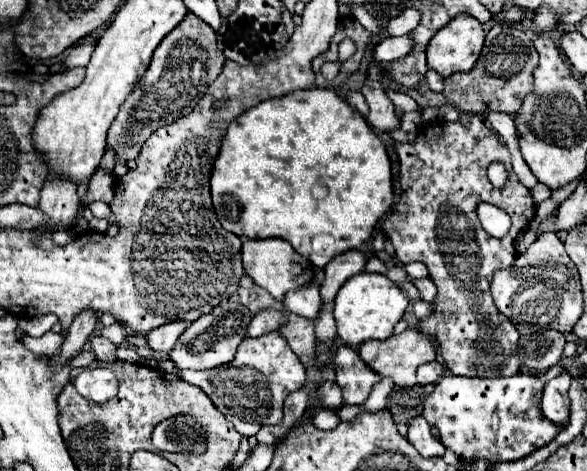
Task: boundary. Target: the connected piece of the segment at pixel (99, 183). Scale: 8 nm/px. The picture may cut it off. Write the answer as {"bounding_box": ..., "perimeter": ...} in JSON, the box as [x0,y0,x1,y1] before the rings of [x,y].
{"bounding_box":[84,168,116,204],"perimeter":[[[98,168],[90,178],[90,186],[84,200],[102,200],[110,204],[114,198],[114,186],[116,186],[116,176],[106,168]]]}

